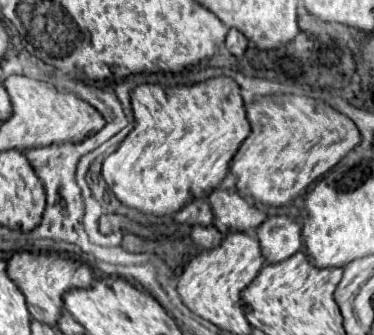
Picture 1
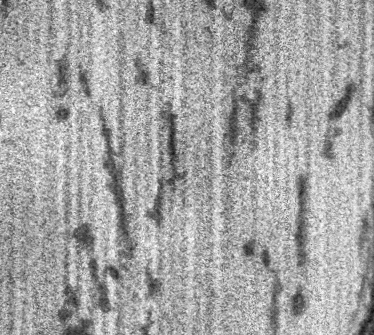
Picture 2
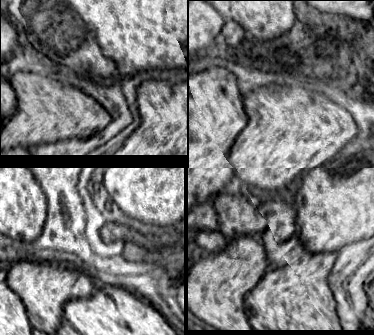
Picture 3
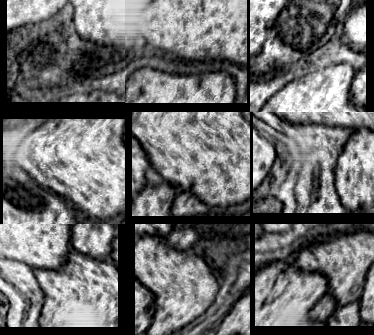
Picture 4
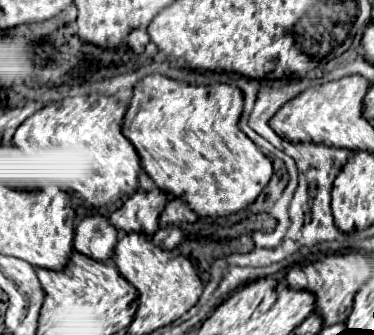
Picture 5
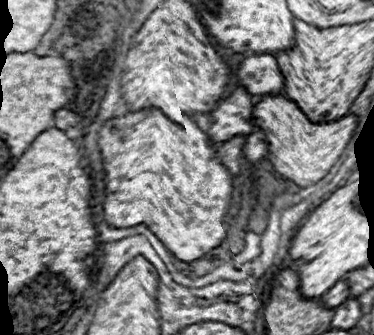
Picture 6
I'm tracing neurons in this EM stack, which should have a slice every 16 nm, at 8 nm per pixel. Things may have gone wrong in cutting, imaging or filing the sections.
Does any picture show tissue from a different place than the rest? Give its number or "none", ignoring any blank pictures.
2

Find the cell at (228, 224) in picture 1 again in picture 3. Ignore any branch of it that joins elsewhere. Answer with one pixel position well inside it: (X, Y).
(238, 218)

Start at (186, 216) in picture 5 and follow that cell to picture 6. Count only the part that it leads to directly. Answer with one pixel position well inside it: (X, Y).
(231, 151)

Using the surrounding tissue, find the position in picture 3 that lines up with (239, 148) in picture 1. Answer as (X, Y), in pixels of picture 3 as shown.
(236, 139)

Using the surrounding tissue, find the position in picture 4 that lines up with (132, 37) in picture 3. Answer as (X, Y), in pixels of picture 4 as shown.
(235, 27)

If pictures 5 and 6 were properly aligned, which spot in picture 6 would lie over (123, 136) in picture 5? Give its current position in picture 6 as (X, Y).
(162, 110)

